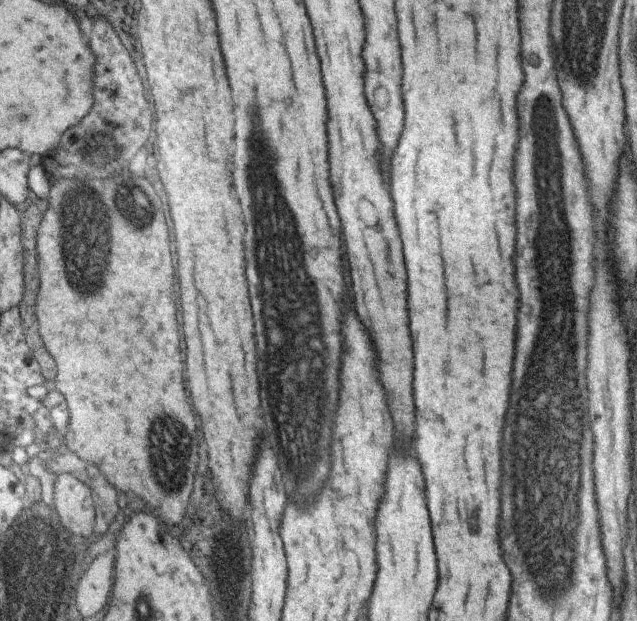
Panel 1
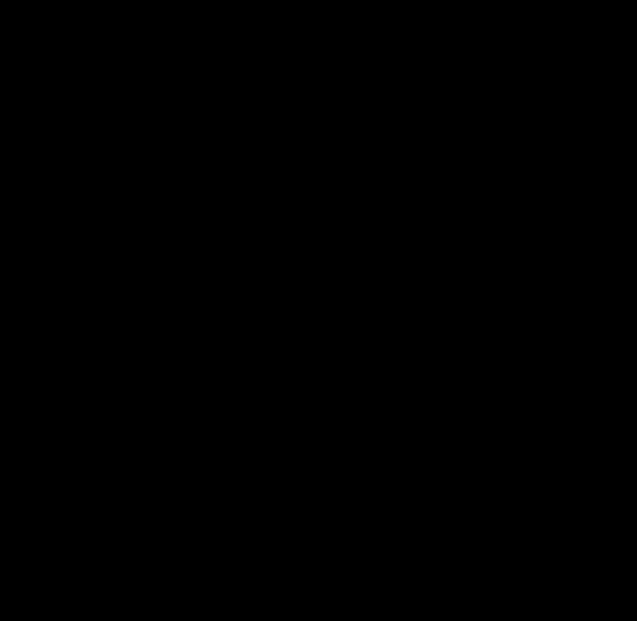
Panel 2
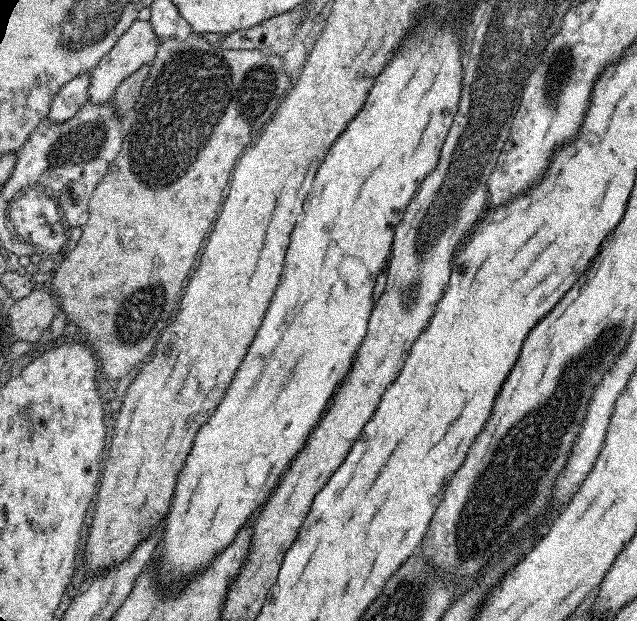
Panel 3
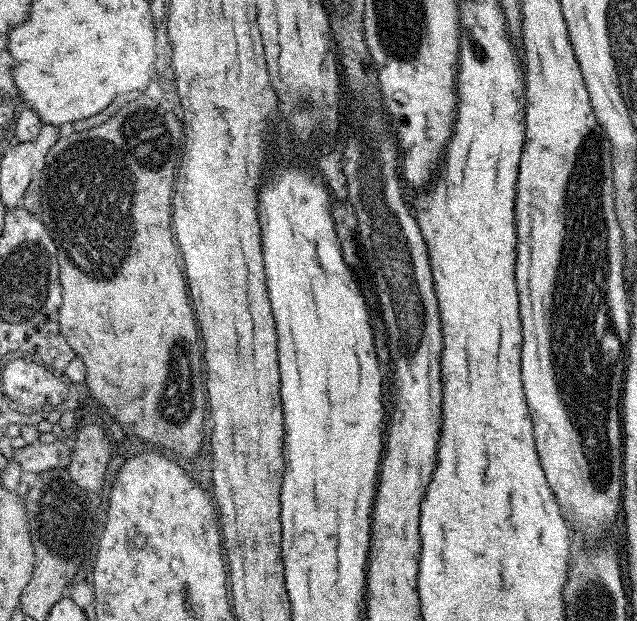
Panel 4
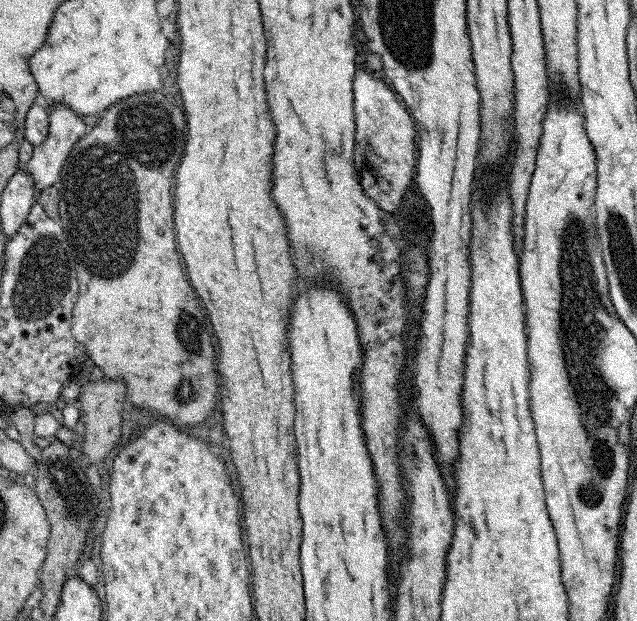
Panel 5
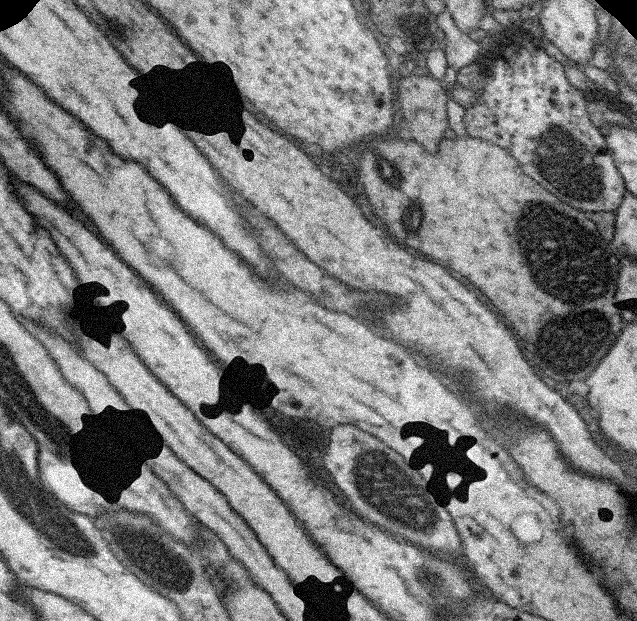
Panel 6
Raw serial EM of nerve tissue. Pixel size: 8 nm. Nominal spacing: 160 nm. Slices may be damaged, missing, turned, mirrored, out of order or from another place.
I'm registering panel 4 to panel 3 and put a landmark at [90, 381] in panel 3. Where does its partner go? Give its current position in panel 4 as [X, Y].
[173, 495]

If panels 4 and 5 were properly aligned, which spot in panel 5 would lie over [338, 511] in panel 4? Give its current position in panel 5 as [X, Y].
[350, 503]

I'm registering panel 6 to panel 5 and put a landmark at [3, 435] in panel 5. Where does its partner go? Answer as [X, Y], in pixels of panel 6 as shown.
[475, 13]

